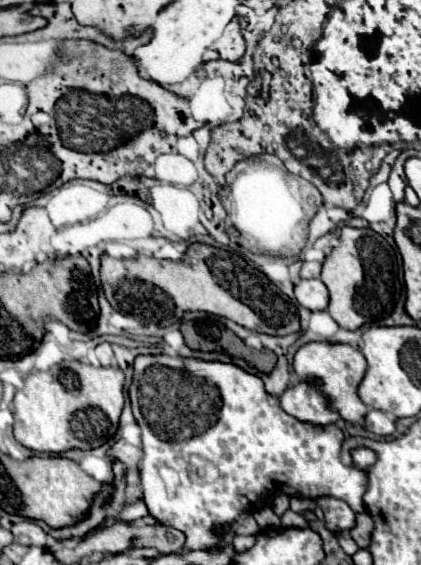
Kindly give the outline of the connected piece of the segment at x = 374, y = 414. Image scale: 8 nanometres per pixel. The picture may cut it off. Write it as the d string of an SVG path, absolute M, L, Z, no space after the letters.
M368 410L362 424L368 432L372 432L376 436L390 436L396 430L394 420L390 420L388 414L382 412L382 410Z

